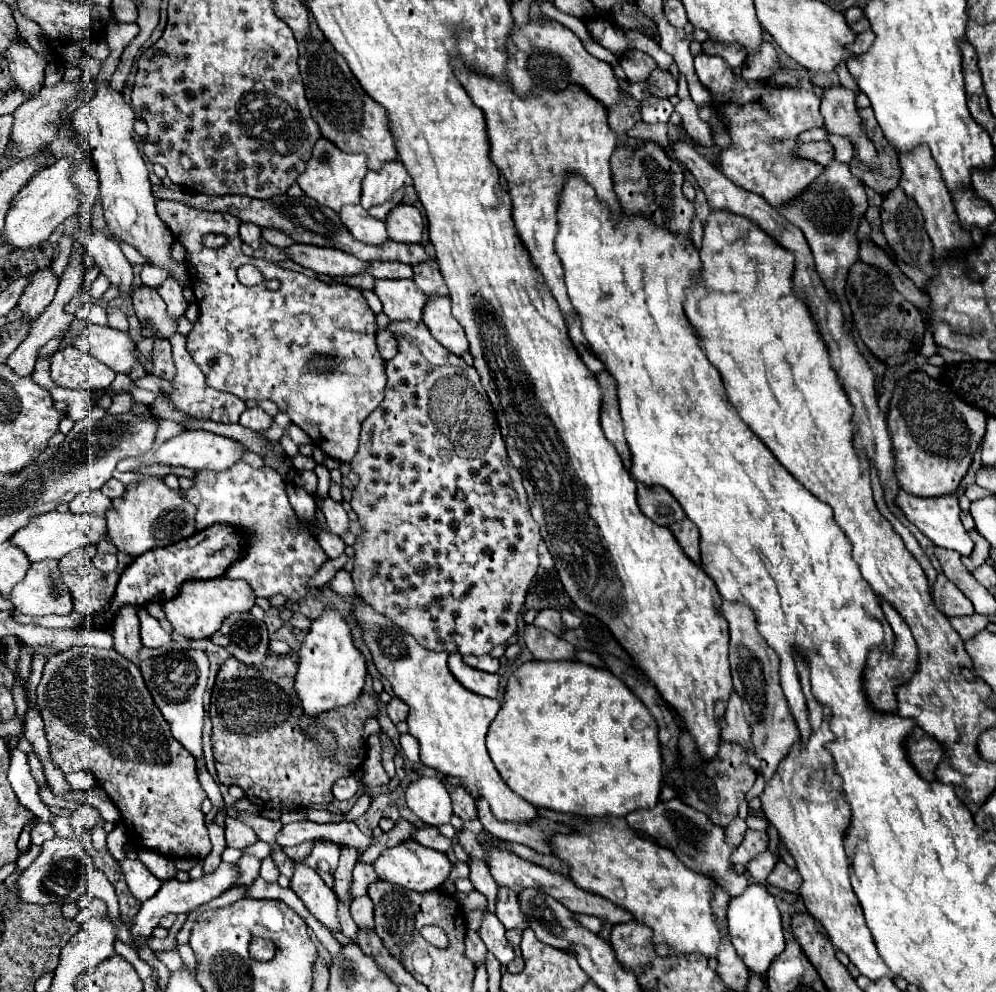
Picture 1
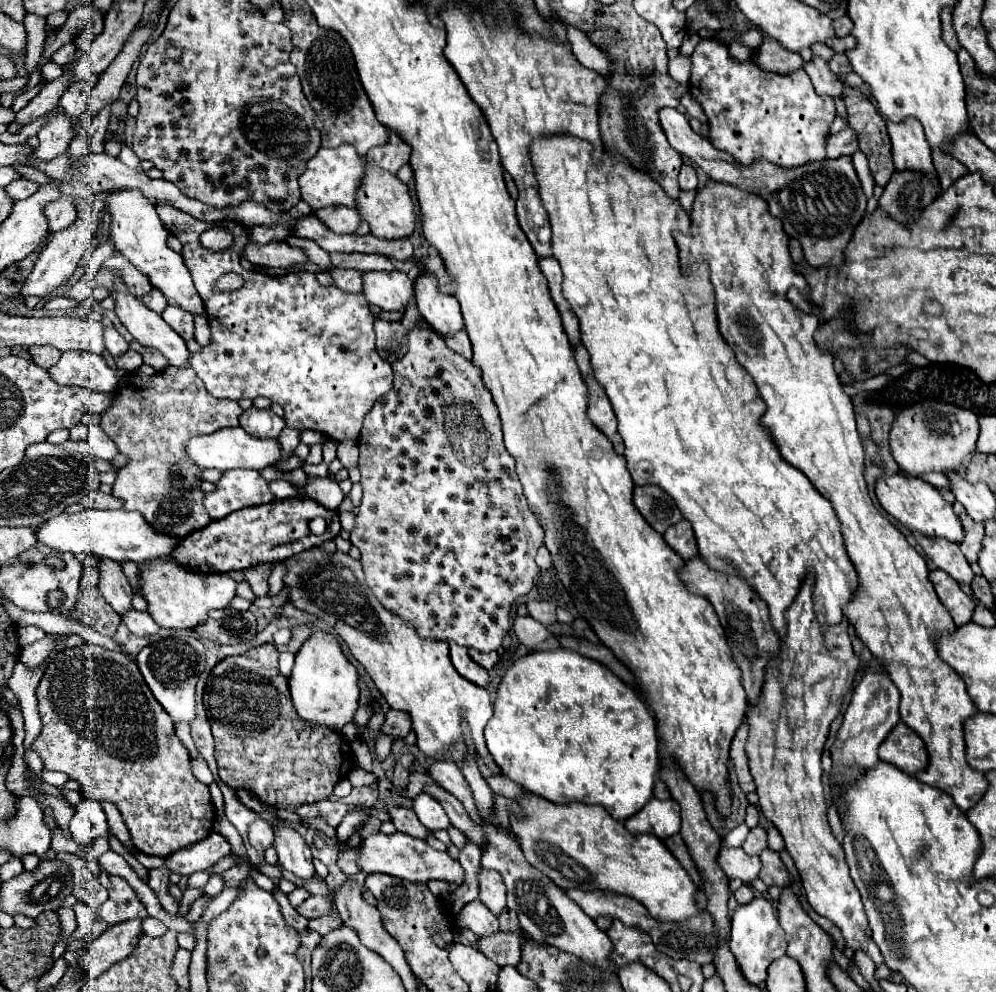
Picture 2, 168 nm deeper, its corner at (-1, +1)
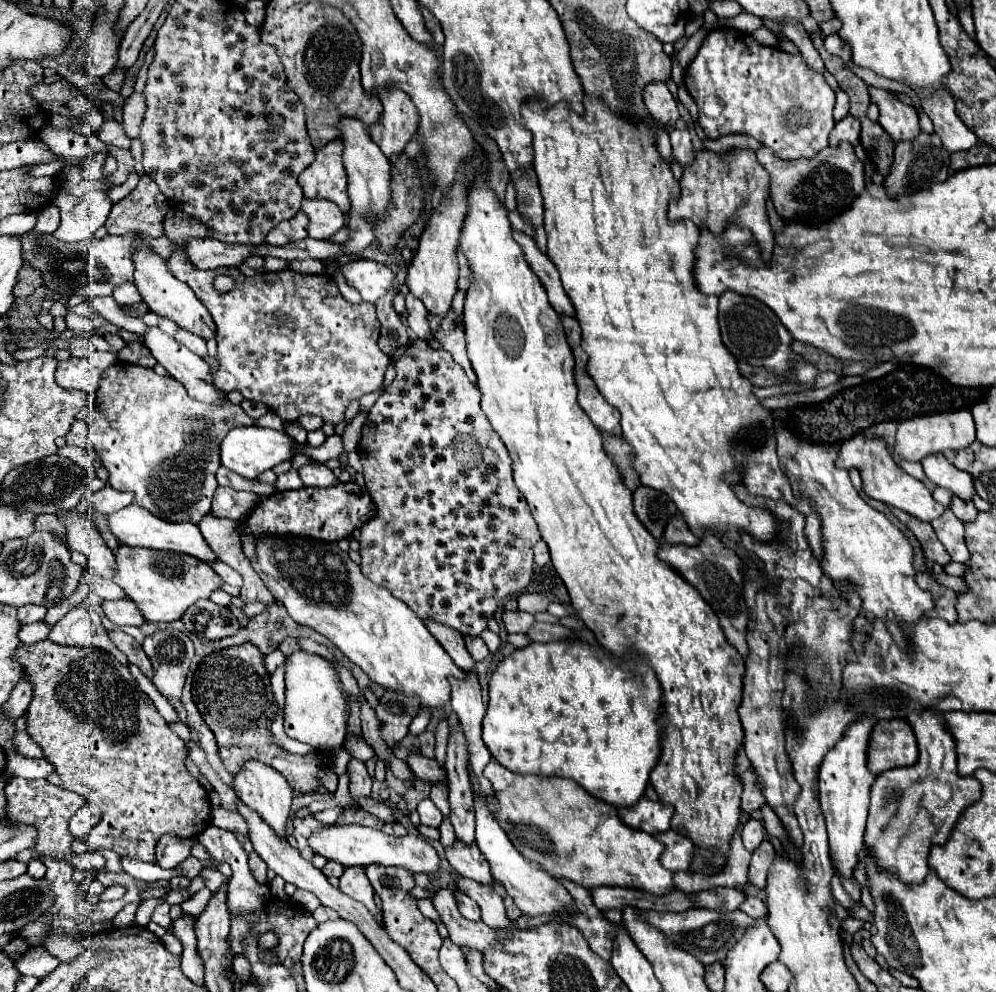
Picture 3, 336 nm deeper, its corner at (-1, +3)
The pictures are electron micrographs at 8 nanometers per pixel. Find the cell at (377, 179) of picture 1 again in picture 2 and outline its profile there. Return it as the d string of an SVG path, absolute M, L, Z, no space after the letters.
M390 133L388 143L372 147L372 151L368 151L366 155L368 163L372 163L374 167L382 167L390 173L396 173L404 163L408 163L408 159L410 159L410 145L404 143L396 133Z

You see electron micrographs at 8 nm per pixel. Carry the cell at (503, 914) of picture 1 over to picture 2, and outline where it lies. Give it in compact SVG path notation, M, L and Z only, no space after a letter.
M480 869L478 887L480 887L480 897L478 899L494 915L500 915L500 911L506 909L506 891L504 891L504 883L500 879L500 873L492 871L492 869Z

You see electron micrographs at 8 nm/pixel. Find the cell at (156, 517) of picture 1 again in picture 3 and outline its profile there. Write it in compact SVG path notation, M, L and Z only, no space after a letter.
M118 361L116 365L112 365L110 369L106 369L106 373L102 375L102 381L100 381L100 389L98 389L98 395L94 399L94 409L88 409L88 415L86 415L86 423L88 423L88 439L92 443L92 447L96 449L96 453L100 455L102 459L102 465L110 471L110 487L112 489L118 489L118 491L130 491L134 493L134 501L148 509L152 515L164 519L164 521L170 521L170 523L194 523L198 525L202 521L202 517L210 511L210 503L212 503L212 495L214 495L214 489L218 487L216 483L216 469L220 467L220 443L224 439L224 435L232 429L232 427L248 427L248 425L254 425L254 419L248 417L244 413L244 409L240 405L234 405L230 399L222 401L220 405L204 405L192 397L188 397L186 389L170 375L158 375L154 369L148 369L148 367L140 367L140 365L128 365L124 361Z

